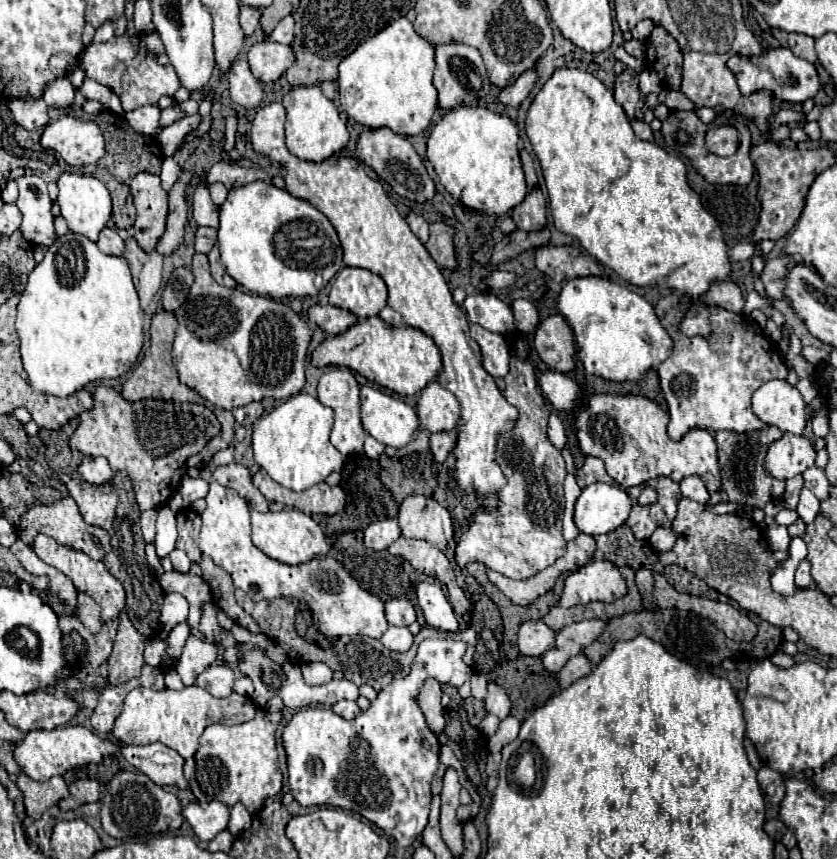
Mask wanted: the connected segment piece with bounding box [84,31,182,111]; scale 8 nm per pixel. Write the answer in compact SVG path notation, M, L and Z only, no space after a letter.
M124 31L124 35L120 37L114 35L114 39L110 39L108 43L86 47L84 71L86 77L92 77L94 81L110 87L112 93L120 97L124 111L132 111L142 105L156 105L160 97L174 97L174 93L182 87L174 67L160 65L156 61L156 55L148 49L144 35L128 35L128 31Z

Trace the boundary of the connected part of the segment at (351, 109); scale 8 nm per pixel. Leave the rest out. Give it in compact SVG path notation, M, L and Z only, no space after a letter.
M400 17L378 35L356 47L340 63L338 97L340 107L368 129L388 127L398 135L422 133L438 107L436 89L432 87L434 47L424 41L406 17Z

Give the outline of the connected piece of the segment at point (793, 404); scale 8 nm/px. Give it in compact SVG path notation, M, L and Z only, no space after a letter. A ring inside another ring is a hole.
M772 379L758 387L752 395L752 411L768 425L776 425L784 433L802 435L806 427L806 403L796 387L788 381Z

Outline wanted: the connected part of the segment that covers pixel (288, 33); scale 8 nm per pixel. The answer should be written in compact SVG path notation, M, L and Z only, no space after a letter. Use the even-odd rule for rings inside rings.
M284 17L266 39L282 43L282 45L290 45L292 37L294 37L294 19L292 17Z

